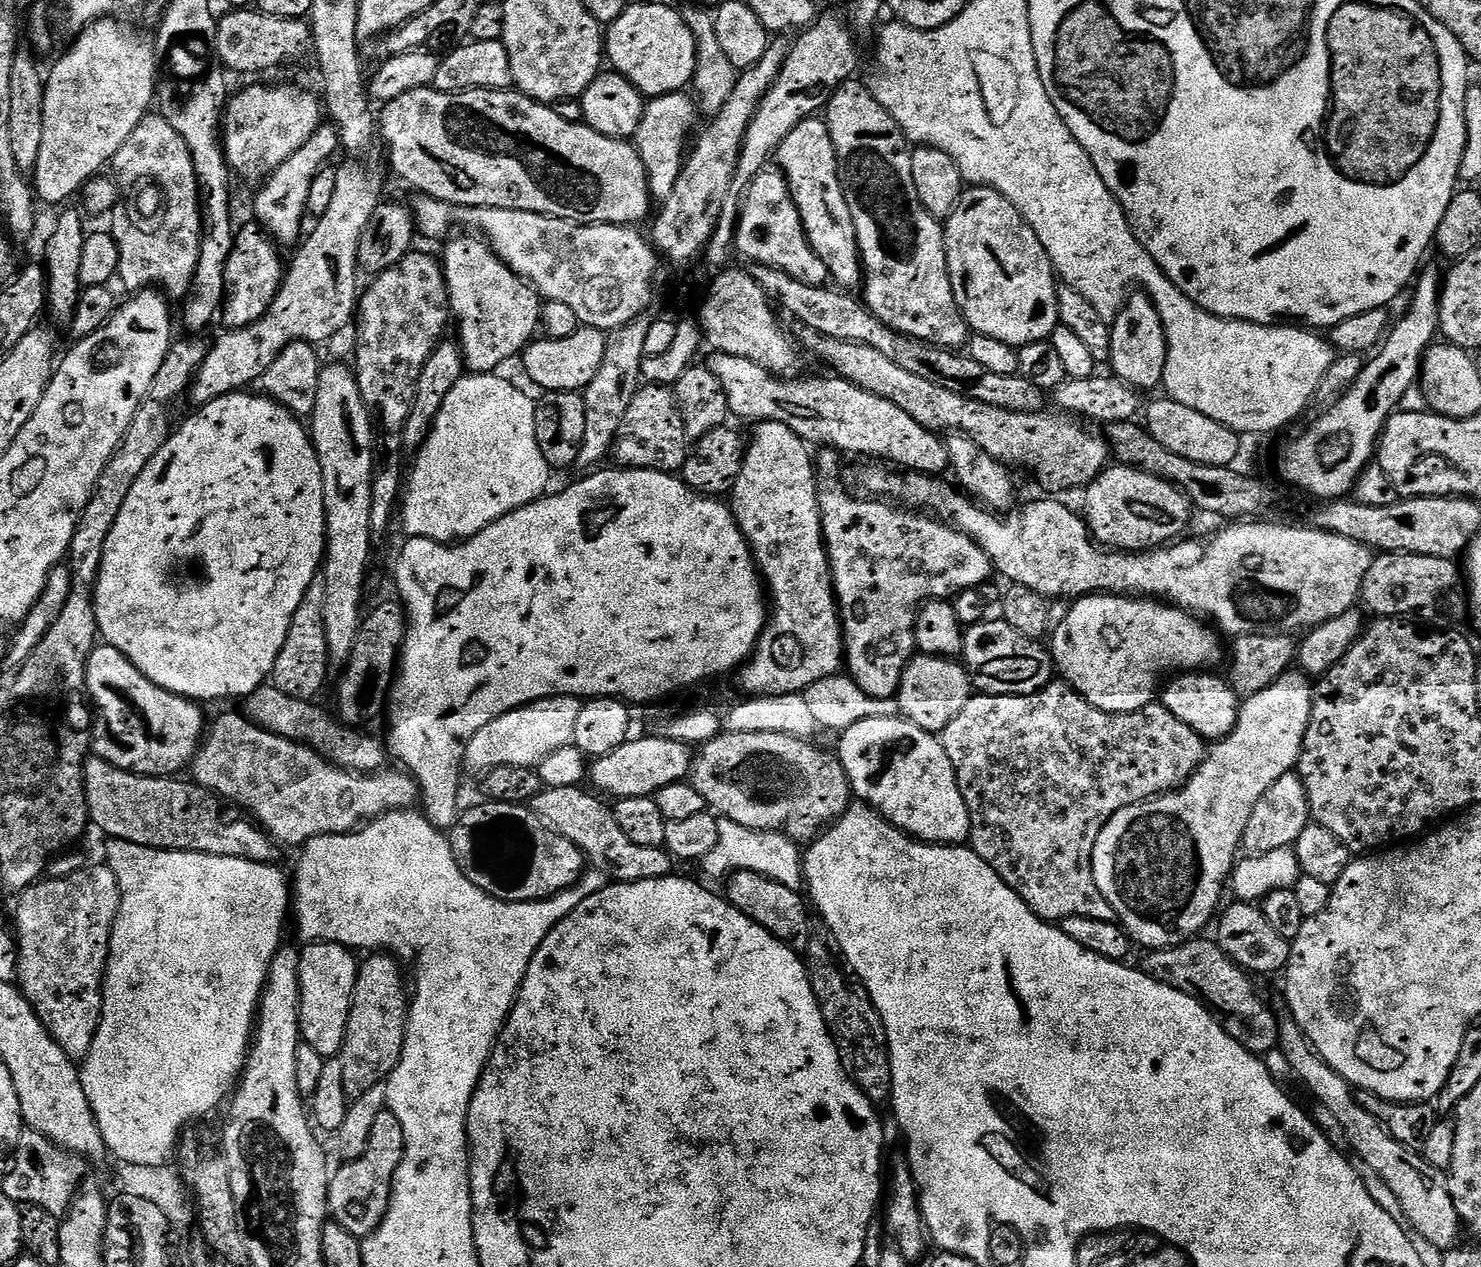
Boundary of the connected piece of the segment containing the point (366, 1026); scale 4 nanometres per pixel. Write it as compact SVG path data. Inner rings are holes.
M372 954L368 961L359 965L356 974L356 989L352 995L352 1013L348 1016L348 1033L344 1036L342 1063L344 1065L344 1085L349 1098L366 1094L374 1086L385 1083L398 1066L404 1049L404 1035L408 1033L408 1014L410 1011L410 992L404 989L397 961L388 954Z

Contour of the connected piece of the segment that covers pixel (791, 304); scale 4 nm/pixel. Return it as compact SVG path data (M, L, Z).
M752 264L750 274L758 286L767 294L773 305L785 308L792 316L797 316L805 325L805 329L817 332L820 336L834 337L836 340L852 341L857 339L856 333L856 300L855 295L832 286L819 284L810 286L806 282L798 282L798 278L790 278L782 270L765 264Z

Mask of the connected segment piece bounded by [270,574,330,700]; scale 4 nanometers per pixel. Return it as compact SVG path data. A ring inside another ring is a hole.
M317 574L314 582L310 582L298 610L294 610L294 618L290 622L286 642L278 654L278 662L274 662L274 670L270 677L271 683L299 700L316 698L328 680L328 672L330 673L326 622L322 616L325 607L326 582L323 575Z

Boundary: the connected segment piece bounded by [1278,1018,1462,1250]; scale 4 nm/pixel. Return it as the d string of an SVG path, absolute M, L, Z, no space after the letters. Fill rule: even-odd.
M1291 1018L1283 1019L1280 1023L1278 1050L1282 1052L1293 1072L1316 1096L1315 1101L1326 1106L1334 1118L1338 1119L1338 1124L1344 1131L1346 1144L1356 1151L1355 1159L1366 1162L1366 1166L1370 1166L1370 1170L1374 1170L1374 1174L1378 1174L1378 1178L1382 1178L1382 1182L1390 1186L1390 1190L1402 1205L1404 1217L1410 1228L1412 1223L1411 1231L1417 1237L1420 1235L1426 1243L1440 1248L1439 1250L1455 1249L1460 1228L1462 1232L1462 1221L1458 1210L1454 1210L1454 1198L1450 1194L1447 1171L1431 1165L1417 1149L1402 1146L1398 1138L1390 1135L1379 1115L1368 1112L1358 1102L1357 1093L1352 1085L1321 1058L1304 1031Z

